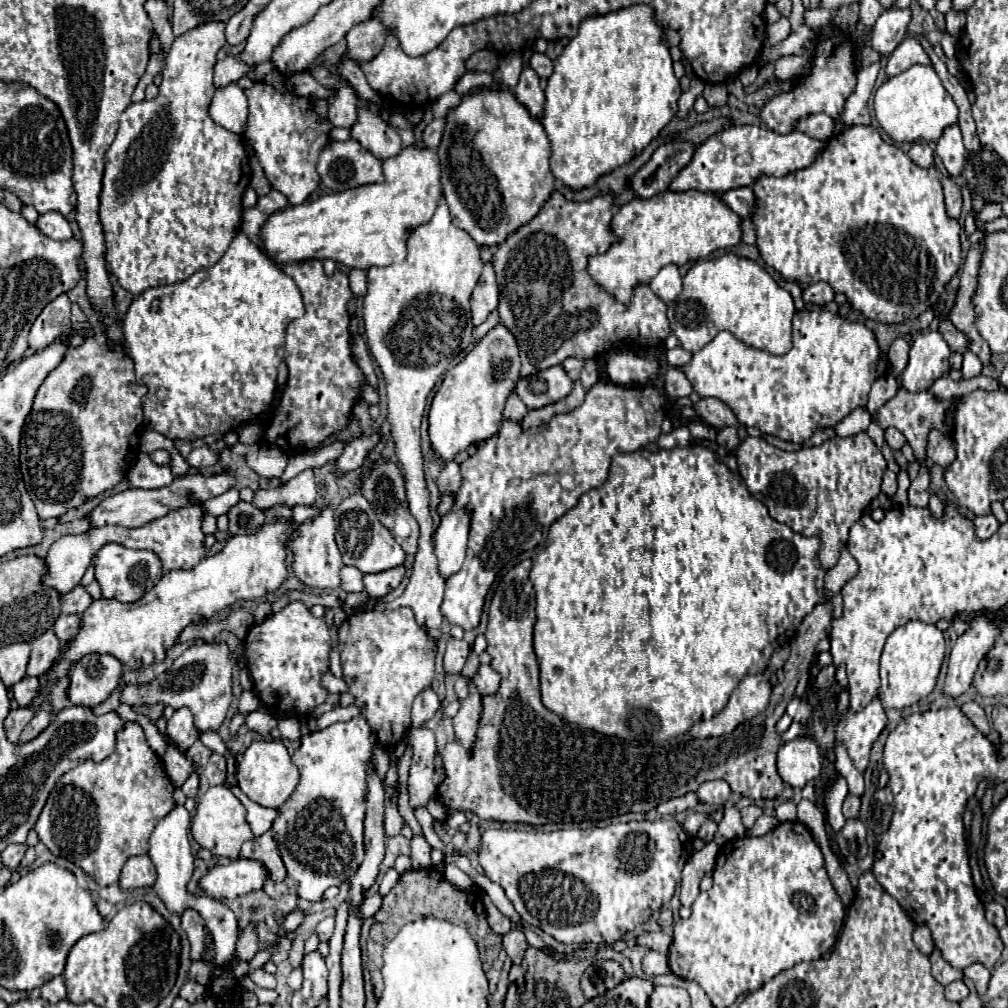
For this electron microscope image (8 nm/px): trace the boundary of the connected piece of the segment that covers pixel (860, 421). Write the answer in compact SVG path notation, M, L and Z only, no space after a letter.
M856 408L856 412L850 412L840 424L836 424L836 434L838 436L854 436L858 432L864 432L868 424L872 422L872 416L866 408Z

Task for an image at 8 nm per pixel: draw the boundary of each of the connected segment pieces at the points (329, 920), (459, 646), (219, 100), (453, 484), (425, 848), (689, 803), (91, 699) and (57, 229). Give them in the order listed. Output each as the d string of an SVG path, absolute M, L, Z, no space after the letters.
M329 916L316 927L316 933L320 942L328 942L335 928L335 917Z
M450 638L446 654L444 654L444 670L446 670L446 674L460 674L464 662L468 658L468 652L470 652L468 642Z
M228 84L214 92L210 102L210 118L222 128L242 134L248 120L248 100L238 84Z
M442 462L442 472L438 476L438 490L446 496L456 496L458 488L462 484L462 476L460 476L460 464L456 462Z
M414 836L412 838L412 868L420 870L420 868L430 868L432 860L430 860L430 844L424 840L424 836Z
M688 792L686 796L680 796L680 798L672 798L668 802L662 802L658 806L658 812L668 816L668 814L676 814L676 812L684 812L688 808L694 808L698 804L698 798L694 792Z
M90 654L78 660L70 672L68 698L76 706L94 708L120 684L122 664L108 654Z
M48 212L48 214L42 214L38 220L36 220L36 228L46 234L48 238L52 240L70 240L72 238L72 230L66 222L66 218L58 212Z

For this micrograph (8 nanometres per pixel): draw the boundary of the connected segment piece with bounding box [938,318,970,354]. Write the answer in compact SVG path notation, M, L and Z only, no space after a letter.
M948 318L940 322L938 331L942 334L952 352L963 354L970 344L965 335L957 330Z

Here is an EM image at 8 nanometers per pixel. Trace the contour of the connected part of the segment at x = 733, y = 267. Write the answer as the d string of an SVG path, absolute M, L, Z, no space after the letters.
M724 254L694 264L684 276L682 294L668 304L668 320L674 336L688 352L698 352L718 332L728 330L752 348L770 354L786 354L792 348L794 312L790 292L780 288L762 266L736 254Z

